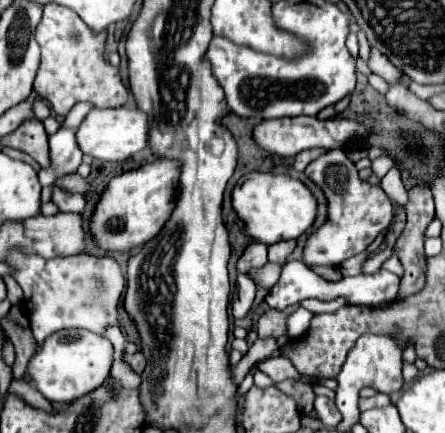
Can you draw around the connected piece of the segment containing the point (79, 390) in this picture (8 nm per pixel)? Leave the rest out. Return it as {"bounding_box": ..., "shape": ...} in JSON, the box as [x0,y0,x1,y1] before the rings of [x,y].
{"bounding_box":[28,330,114,404],"shape":[[[60,330],[54,332],[36,352],[28,364],[28,374],[36,382],[36,388],[56,404],[70,404],[84,394],[100,388],[112,370],[114,348],[108,338],[90,330]]]}

